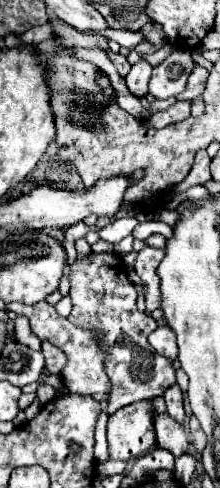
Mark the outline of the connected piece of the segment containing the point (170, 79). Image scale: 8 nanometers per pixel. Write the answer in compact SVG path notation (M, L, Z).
M174 50L160 66L152 70L150 94L158 100L178 96L186 88L186 80L194 68L190 50Z

